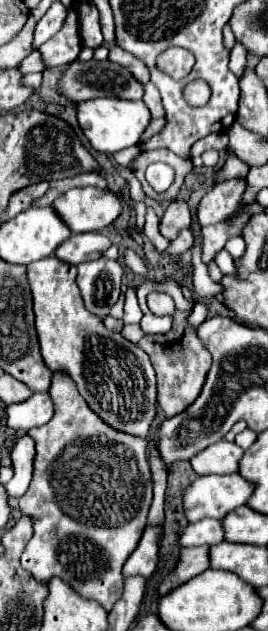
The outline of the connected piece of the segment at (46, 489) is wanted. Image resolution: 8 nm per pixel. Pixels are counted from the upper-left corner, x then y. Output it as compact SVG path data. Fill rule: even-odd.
M52 377L50 397L54 401L54 417L46 425L28 431L28 435L36 443L36 457L34 457L34 473L32 473L30 487L24 493L24 497L20 499L20 513L32 519L34 535L22 553L22 567L44 583L48 583L52 577L60 577L66 583L70 583L82 597L94 599L94 601L102 603L102 607L106 607L106 611L110 611L114 601L118 601L118 597L122 595L122 565L132 555L132 551L136 549L136 545L142 537L142 531L146 527L146 519L148 519L148 509L152 503L152 477L150 477L150 465L148 465L148 457L146 457L148 439L130 437L128 433L118 433L118 431L110 429L106 423L102 423L100 417L94 417L94 413L86 405L86 401L82 401L78 389L74 389L74 381L70 381L70 377Z

